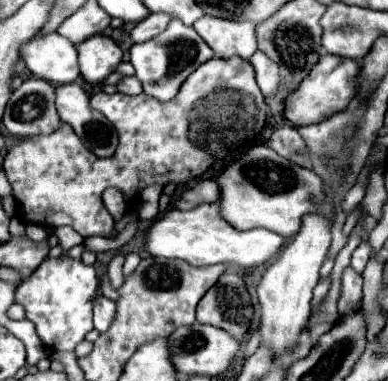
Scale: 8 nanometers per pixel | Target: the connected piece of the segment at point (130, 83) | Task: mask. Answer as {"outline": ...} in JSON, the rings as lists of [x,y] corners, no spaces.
{"outline":[[[124,76],[122,82],[118,84],[118,92],[128,94],[128,96],[138,96],[142,94],[142,84],[138,82],[136,76]]]}

